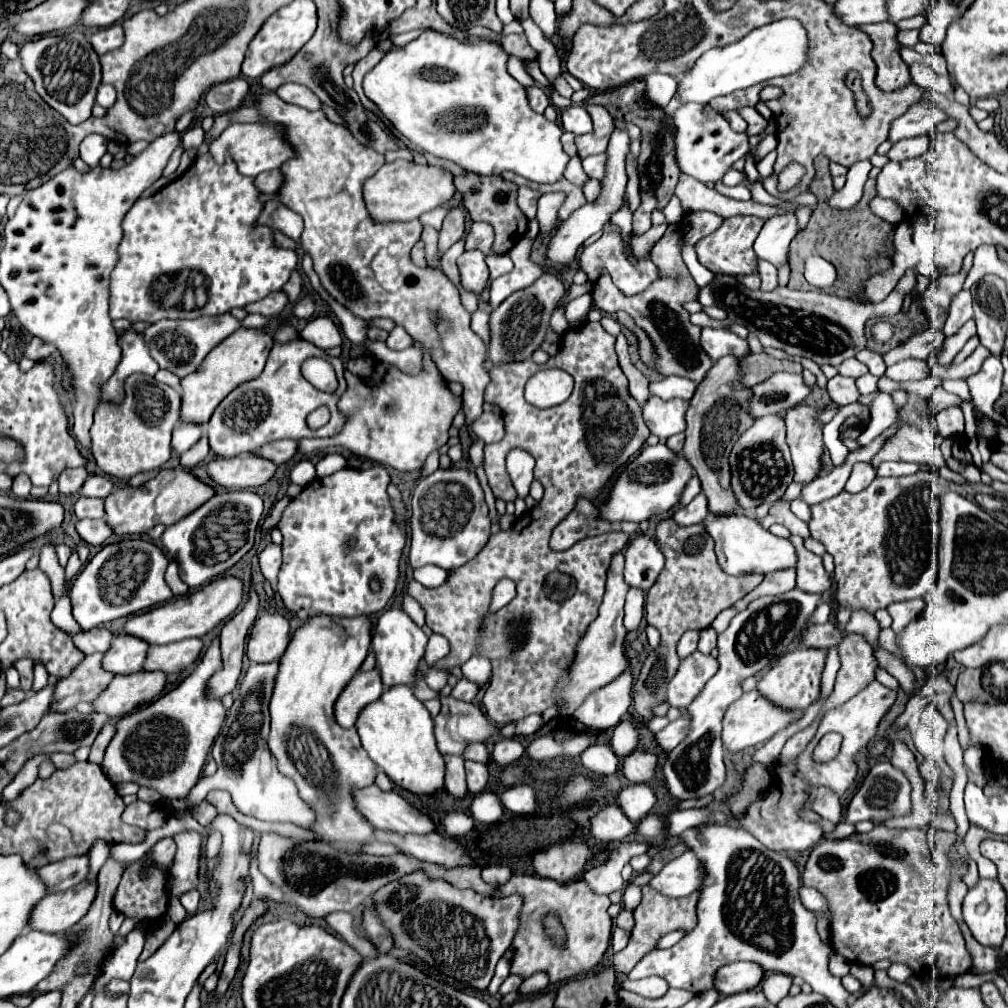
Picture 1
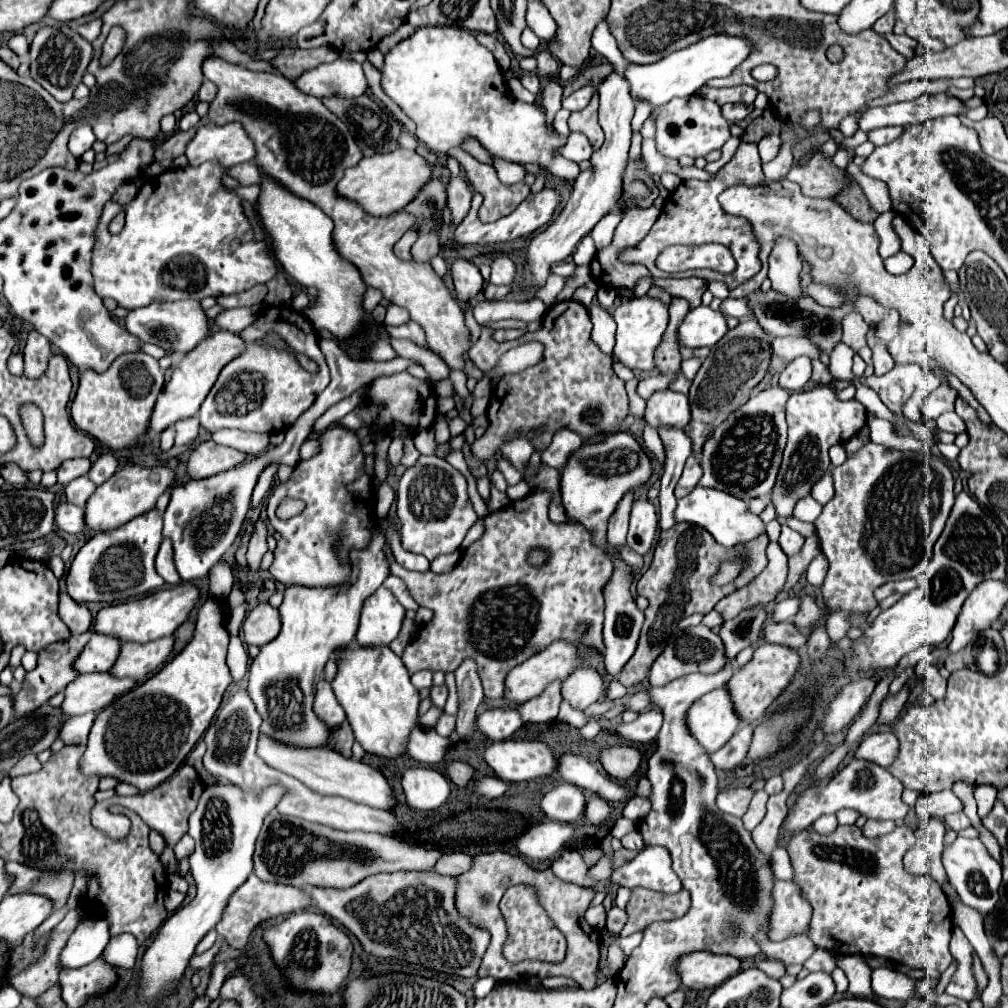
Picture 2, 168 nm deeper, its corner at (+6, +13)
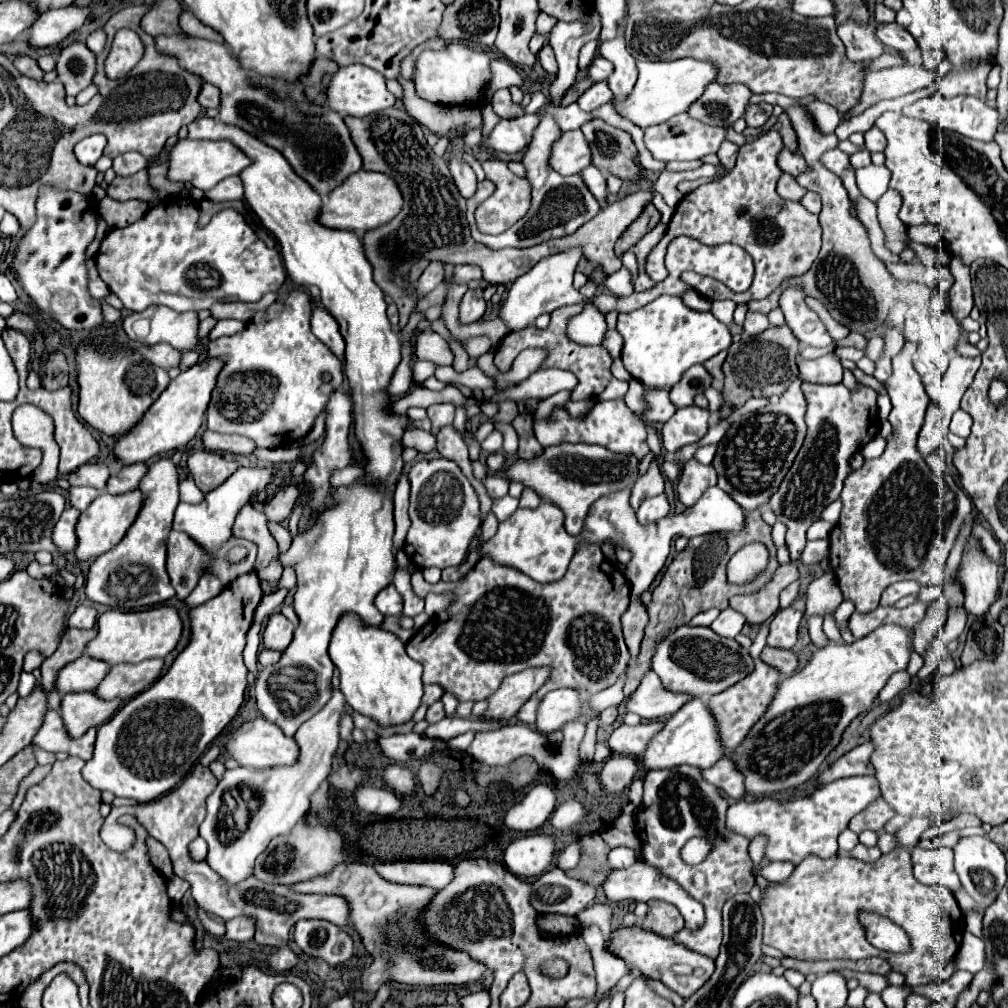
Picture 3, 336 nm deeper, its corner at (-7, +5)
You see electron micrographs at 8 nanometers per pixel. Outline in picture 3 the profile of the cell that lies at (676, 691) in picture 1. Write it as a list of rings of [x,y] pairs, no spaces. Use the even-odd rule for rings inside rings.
[[[680,626],[672,636],[664,636],[660,646],[652,656],[652,670],[660,676],[662,686],[670,692],[684,692],[692,698],[708,698],[718,694],[742,678],[746,678],[754,668],[754,660],[746,648],[736,640],[722,638],[712,628],[706,626]]]

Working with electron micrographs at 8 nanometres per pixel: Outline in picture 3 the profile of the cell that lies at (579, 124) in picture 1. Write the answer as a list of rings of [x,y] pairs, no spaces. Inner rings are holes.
[[[600,80],[600,82],[592,84],[592,86],[578,98],[578,106],[580,106],[582,110],[590,112],[590,110],[594,110],[594,108],[610,102],[610,98],[612,98],[612,92],[610,92],[610,88],[608,88],[608,80]]]

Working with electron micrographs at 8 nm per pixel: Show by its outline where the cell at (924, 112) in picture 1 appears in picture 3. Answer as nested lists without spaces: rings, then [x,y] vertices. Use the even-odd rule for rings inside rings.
[[[936,92],[934,96],[922,98],[922,100],[914,102],[912,106],[904,108],[904,114],[926,120],[930,124],[940,124],[940,128],[944,128],[944,130],[952,130],[966,138],[974,138],[974,140],[982,140],[982,142],[992,142],[994,134],[998,132],[998,112],[994,108],[988,108],[984,104],[984,100],[980,100],[976,96],[944,98],[940,92]]]

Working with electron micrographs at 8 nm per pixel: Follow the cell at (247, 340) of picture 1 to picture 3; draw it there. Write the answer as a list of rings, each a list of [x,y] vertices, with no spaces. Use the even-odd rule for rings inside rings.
[[[206,358],[194,364],[192,368],[180,372],[168,388],[158,396],[156,404],[148,408],[148,414],[144,414],[144,420],[132,428],[132,432],[118,436],[114,442],[114,456],[120,460],[124,466],[136,464],[136,462],[146,462],[154,456],[166,454],[170,450],[180,450],[184,448],[200,430],[202,422],[206,420],[206,408],[210,402],[210,392],[216,386],[216,378],[220,372],[222,360],[216,358]]]

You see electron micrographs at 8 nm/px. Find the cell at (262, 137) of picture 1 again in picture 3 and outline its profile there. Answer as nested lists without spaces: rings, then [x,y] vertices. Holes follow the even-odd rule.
[[[178,140],[168,154],[168,174],[166,178],[172,182],[184,182],[184,184],[192,184],[198,190],[208,190],[212,186],[216,186],[220,180],[238,174],[240,170],[244,170],[248,166],[250,158],[238,150],[236,146],[232,146],[232,142],[228,140],[220,140],[220,142],[212,142],[212,140]]]

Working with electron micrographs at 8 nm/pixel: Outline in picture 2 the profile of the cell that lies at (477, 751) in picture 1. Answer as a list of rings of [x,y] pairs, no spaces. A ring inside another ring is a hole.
[[[443,714],[435,726],[435,730],[441,734],[441,736],[451,736],[455,732],[455,716],[449,716],[449,714]]]

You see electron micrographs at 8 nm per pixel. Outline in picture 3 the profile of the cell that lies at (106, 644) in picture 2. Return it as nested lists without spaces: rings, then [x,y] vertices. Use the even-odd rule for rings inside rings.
[[[80,656],[78,660],[74,660],[72,664],[66,664],[54,682],[56,692],[60,694],[70,694],[70,692],[88,692],[94,690],[100,680],[106,676],[104,672],[108,672],[110,666],[88,658],[88,656]]]

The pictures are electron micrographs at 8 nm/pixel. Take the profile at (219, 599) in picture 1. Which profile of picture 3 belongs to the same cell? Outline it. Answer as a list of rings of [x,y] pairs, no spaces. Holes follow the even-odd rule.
[[[158,606],[138,612],[120,612],[120,610],[108,610],[102,616],[98,616],[98,634],[84,648],[84,654],[96,660],[102,660],[110,666],[114,664],[138,664],[148,658],[164,658],[168,652],[172,652],[178,644],[182,630],[182,622],[178,618],[178,612],[170,606]]]

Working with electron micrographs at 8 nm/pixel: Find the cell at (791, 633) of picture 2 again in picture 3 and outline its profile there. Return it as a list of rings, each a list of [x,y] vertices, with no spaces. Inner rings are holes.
[[[766,646],[760,654],[760,660],[772,668],[776,668],[782,676],[790,676],[798,668],[798,660],[790,650],[780,650],[780,648],[770,648]]]

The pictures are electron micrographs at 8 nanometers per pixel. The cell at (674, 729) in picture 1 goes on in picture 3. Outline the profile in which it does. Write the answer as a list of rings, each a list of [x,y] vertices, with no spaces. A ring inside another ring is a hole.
[[[660,722],[626,726],[620,724],[608,738],[608,746],[612,754],[626,754],[626,756],[640,756],[646,750],[648,740],[662,728]]]

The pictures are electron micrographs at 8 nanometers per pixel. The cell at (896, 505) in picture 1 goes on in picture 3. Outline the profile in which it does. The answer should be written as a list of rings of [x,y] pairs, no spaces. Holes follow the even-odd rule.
[[[904,342],[904,348],[900,354],[892,358],[892,374],[884,382],[886,392],[892,400],[892,412],[888,416],[888,422],[892,424],[892,434],[886,438],[886,450],[876,460],[866,460],[862,468],[854,470],[846,482],[844,490],[840,494],[842,500],[842,512],[840,520],[836,524],[836,530],[830,532],[830,568],[836,574],[838,586],[842,590],[844,600],[850,600],[856,608],[856,612],[872,612],[878,608],[880,594],[886,586],[898,582],[898,580],[916,580],[922,586],[938,586],[944,582],[944,568],[948,554],[956,542],[956,534],[960,532],[960,526],[972,514],[970,498],[964,494],[960,486],[956,486],[956,492],[944,484],[942,478],[932,474],[926,460],[916,450],[916,436],[924,424],[924,414],[930,404],[930,398],[920,382],[918,372],[912,366],[912,356],[916,352],[916,344]]]

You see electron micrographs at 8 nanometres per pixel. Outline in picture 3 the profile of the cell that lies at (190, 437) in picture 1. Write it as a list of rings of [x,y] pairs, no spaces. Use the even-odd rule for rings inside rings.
[[[160,458],[150,464],[150,472],[140,482],[144,494],[142,508],[128,528],[126,536],[110,552],[98,556],[86,574],[86,596],[92,602],[112,608],[142,608],[166,602],[174,596],[174,588],[166,574],[166,538],[172,530],[178,498],[178,472],[170,458]]]

